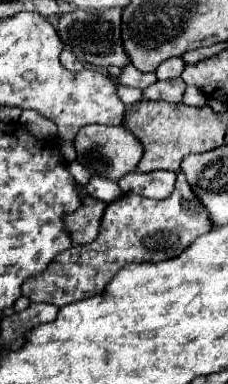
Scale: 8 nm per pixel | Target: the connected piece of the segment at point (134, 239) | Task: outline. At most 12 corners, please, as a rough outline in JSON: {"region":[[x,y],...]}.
{"region":[[185,174],[163,202],[123,194],[91,244],[29,278],[31,302],[101,294],[133,262],[179,256],[209,232]]}

